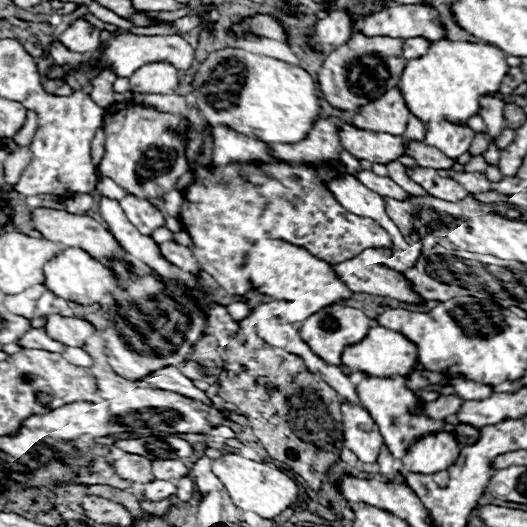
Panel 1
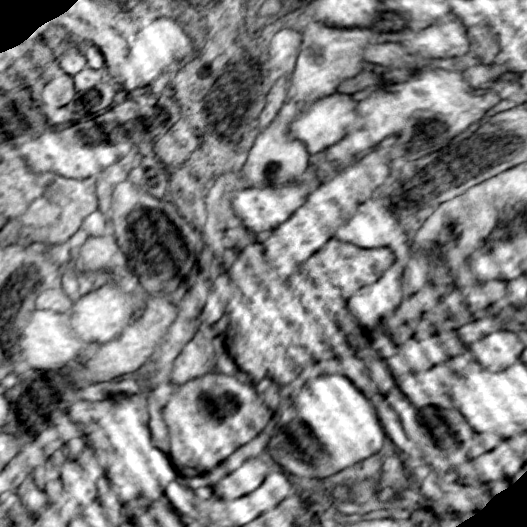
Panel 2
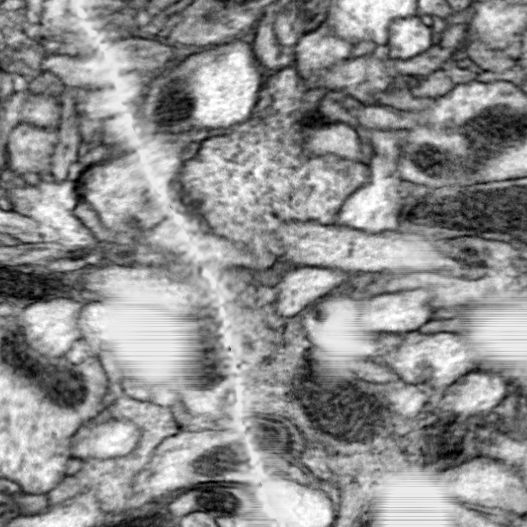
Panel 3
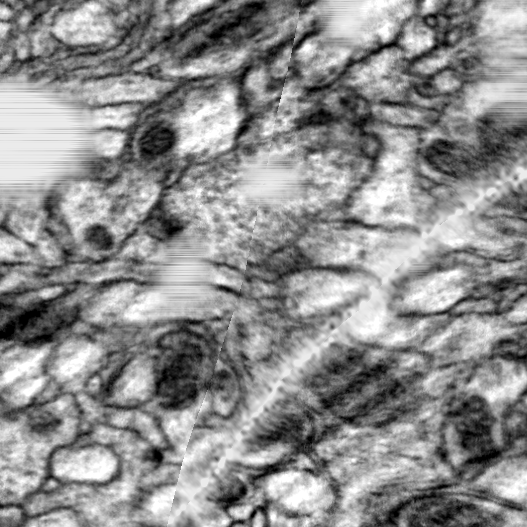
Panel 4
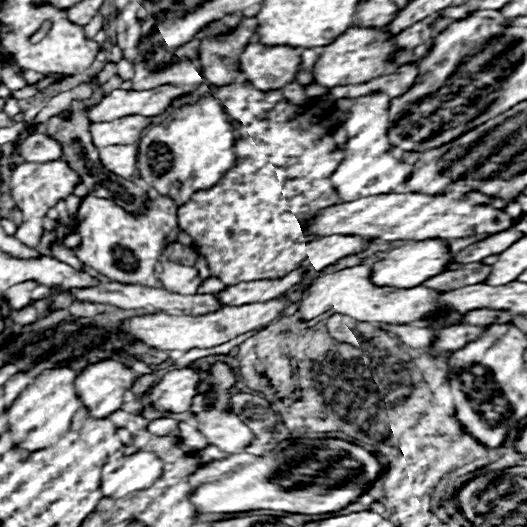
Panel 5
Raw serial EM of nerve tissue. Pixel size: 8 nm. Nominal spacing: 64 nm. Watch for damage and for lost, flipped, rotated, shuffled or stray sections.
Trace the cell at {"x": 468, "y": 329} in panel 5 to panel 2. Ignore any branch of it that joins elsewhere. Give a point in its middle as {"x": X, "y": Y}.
{"x": 283, "y": 55}

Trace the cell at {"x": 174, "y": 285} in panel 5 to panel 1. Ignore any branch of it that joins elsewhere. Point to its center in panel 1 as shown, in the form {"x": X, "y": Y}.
{"x": 144, "y": 216}

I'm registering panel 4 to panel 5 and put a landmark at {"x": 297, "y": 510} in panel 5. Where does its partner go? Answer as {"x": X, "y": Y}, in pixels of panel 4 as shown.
{"x": 247, "y": 464}

